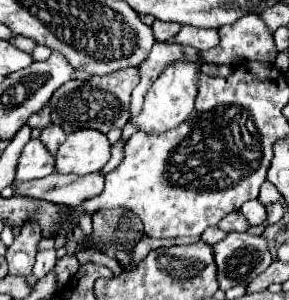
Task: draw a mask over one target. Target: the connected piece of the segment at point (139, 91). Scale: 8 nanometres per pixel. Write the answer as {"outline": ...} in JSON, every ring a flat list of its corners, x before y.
{"outline":[[156,42,150,56,146,58,146,62,142,62,140,68,140,84,134,88,132,92,132,104,130,104,130,112,132,116,138,114,138,108,142,108,142,100,146,96,146,92,150,90,152,82,158,78,158,74,172,62,202,62,202,56,196,48,192,46,184,46,184,44,176,44,176,42]]}

